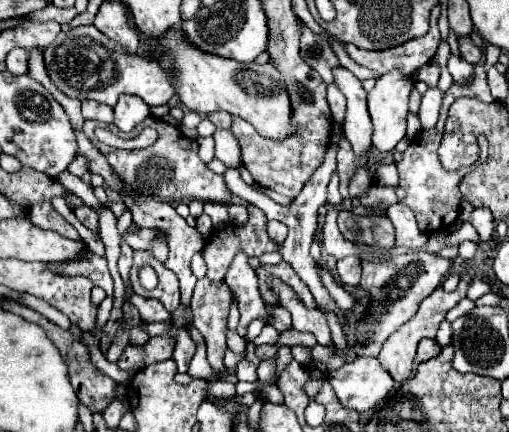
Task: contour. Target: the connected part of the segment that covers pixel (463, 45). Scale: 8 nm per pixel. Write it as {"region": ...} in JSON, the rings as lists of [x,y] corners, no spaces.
{"region":[[[458,38],[458,44],[460,44],[460,52],[462,52],[462,58],[470,64],[478,64],[482,60],[482,50],[468,38]]]}

